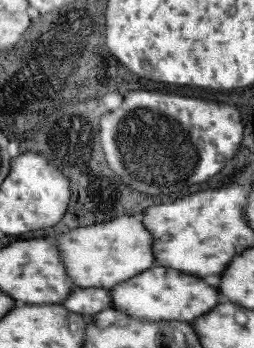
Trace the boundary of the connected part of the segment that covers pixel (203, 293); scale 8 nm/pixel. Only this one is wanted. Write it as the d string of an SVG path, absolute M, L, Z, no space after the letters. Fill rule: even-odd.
M161 266L145 270L143 274L128 278L108 290L111 308L125 312L131 318L147 321L193 320L209 312L219 302L217 290L203 284L199 278L187 276L177 270L161 268Z

